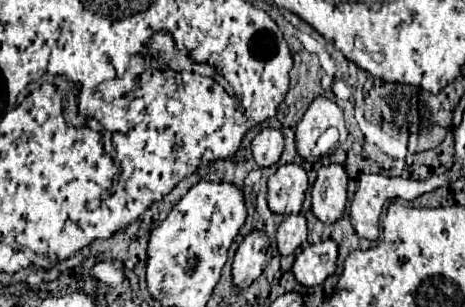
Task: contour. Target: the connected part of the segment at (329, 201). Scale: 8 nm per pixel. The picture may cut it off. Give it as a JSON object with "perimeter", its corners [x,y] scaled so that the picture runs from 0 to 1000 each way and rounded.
{"perimeter":[[[710,531],[688,544],[671,603],[671,694],[692,726],[723,726],[735,713],[744,674],[744,603],[748,577],[735,537]]]}

